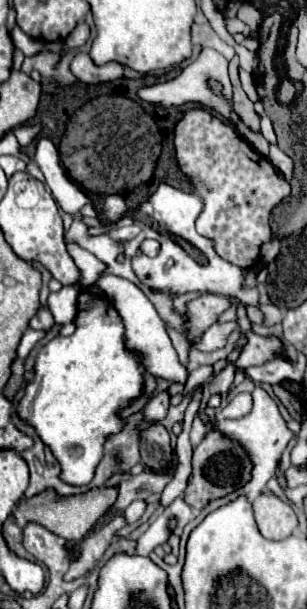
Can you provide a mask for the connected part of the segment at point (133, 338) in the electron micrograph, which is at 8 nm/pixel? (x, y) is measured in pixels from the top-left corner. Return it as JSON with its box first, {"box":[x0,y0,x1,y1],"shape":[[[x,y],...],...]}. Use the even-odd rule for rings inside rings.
{"box":[96,274,190,384],"shape":[[[102,274],[96,284],[100,286],[100,290],[104,290],[108,300],[112,300],[112,304],[116,304],[116,310],[120,312],[120,316],[124,316],[128,348],[136,348],[136,352],[144,352],[144,364],[148,364],[148,372],[152,376],[164,378],[168,382],[186,384],[190,372],[178,360],[178,354],[176,354],[176,350],[172,346],[172,340],[166,332],[166,324],[158,316],[154,304],[146,298],[146,294],[134,282],[124,280],[120,276],[114,276],[114,274]]]}

